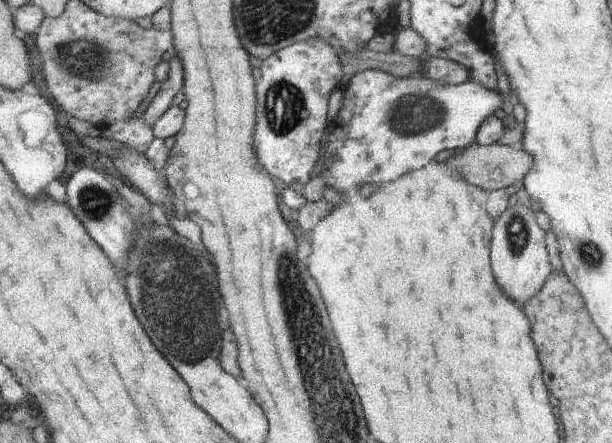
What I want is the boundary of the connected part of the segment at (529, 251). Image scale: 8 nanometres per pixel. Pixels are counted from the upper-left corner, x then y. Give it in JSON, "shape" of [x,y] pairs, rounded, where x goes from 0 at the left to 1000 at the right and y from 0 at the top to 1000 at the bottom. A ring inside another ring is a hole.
{"shape":[[[843,458],[838,467],[828,467],[804,501],[802,612],[812,643],[845,684],[845,693],[851,693],[858,675],[864,675],[864,666],[877,661],[887,648],[891,630],[900,616],[900,603],[891,562],[889,521],[864,470]]]}

